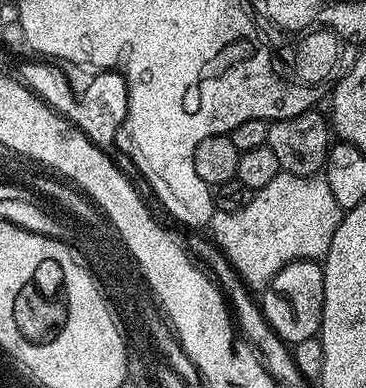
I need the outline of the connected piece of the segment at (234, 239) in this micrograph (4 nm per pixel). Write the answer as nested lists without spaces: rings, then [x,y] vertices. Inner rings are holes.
[[[282,172],[271,180],[271,184],[267,184],[267,188],[256,191],[253,199],[243,208],[235,212],[217,210],[211,223],[211,238],[224,261],[232,266],[234,274],[250,291],[261,292],[287,264],[324,259],[331,248],[331,236],[335,236],[335,228],[339,228],[342,217],[342,208],[335,204],[335,196],[331,196],[331,188],[327,188],[324,177],[304,178]]]

